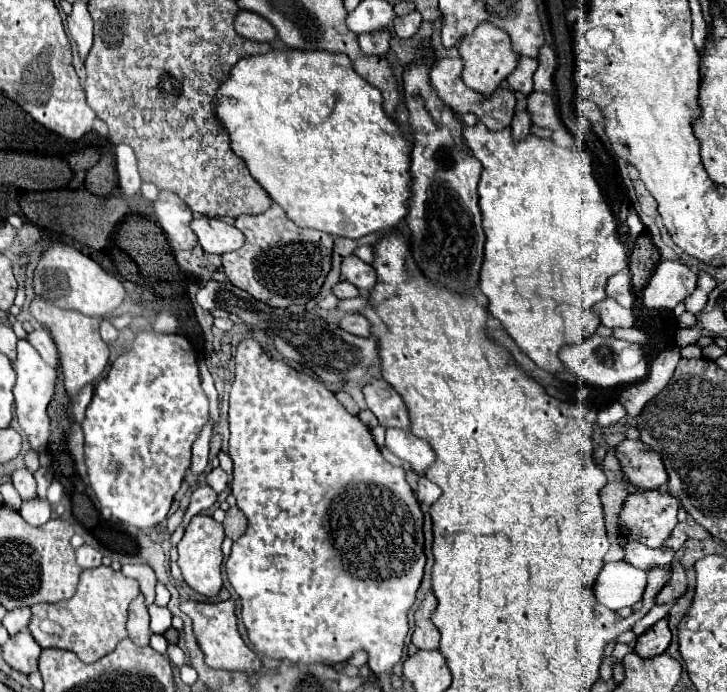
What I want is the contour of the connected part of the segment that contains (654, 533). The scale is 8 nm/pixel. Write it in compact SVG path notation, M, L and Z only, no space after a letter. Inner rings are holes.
M656 489L656 491L636 491L630 493L622 505L622 511L618 515L618 527L626 529L624 539L630 541L642 541L642 545L646 547L662 547L664 541L668 539L668 535L672 533L674 525L678 523L676 513L678 513L678 499L674 495L670 495L664 489Z

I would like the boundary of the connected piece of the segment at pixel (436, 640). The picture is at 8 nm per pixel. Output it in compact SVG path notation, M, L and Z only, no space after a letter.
M428 591L426 599L422 601L422 605L416 611L416 629L412 635L412 643L418 649L438 649L440 647L440 633L434 627L434 623L430 621L434 609L436 609L436 597L432 591Z

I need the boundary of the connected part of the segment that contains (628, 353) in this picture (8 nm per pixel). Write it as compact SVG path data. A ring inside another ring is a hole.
M592 335L590 339L584 339L582 343L576 345L564 345L560 349L560 359L566 367L566 371L584 383L598 387L598 389L610 389L616 385L628 385L628 383L638 383L648 375L648 363L642 355L640 345L620 341L614 337L598 337Z

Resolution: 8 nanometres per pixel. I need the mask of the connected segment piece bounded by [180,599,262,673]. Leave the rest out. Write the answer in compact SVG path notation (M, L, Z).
M228 599L228 601L222 601L222 603L196 603L196 601L186 601L186 603L180 605L180 611L186 613L192 619L198 645L200 645L204 657L206 657L206 663L212 669L256 673L262 667L260 657L240 637L234 609L236 609L234 599Z

